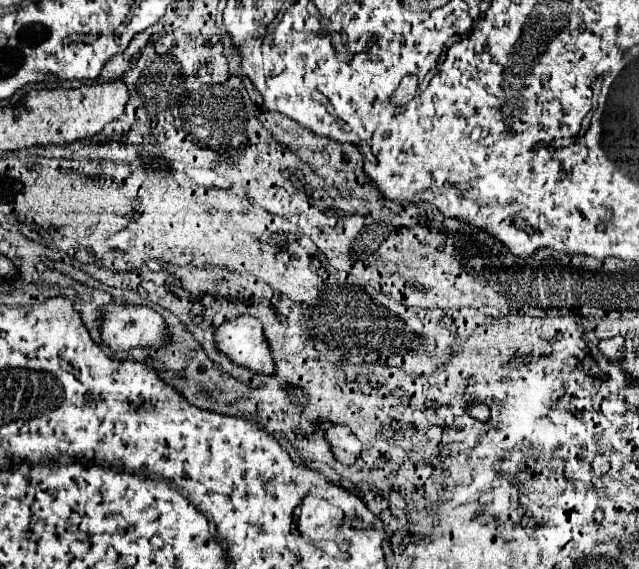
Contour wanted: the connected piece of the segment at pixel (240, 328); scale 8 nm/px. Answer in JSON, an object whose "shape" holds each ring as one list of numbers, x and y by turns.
{"shape":[[243,315,233,321,223,323,215,331,217,345,223,353,227,353,237,365,249,367,255,373,273,375,275,365,269,355,269,345,263,337,261,321]]}

